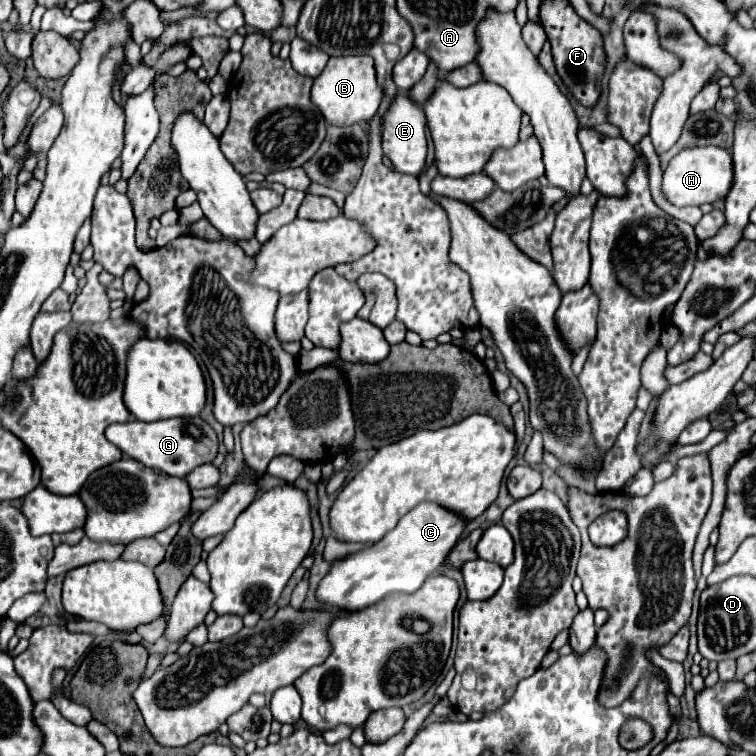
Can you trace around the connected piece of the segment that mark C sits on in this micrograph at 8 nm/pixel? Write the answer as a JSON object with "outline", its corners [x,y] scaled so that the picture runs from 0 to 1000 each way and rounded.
{"outline":[[[575,664],[549,669],[501,717],[480,725],[478,730],[462,733],[454,741],[443,741],[435,759],[419,778],[422,799],[470,810],[504,796],[517,783],[544,786],[554,780],[557,772],[586,746],[594,728],[610,712],[615,696],[618,688],[612,683],[604,683]]]}

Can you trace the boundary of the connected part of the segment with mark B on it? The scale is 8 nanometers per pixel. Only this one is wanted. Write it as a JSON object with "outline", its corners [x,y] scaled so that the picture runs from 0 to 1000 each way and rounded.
{"outline":[[[446,74],[438,77],[430,93],[417,103],[411,119],[414,135],[440,167],[462,167],[485,161],[496,153],[507,132],[507,116],[499,111],[499,98],[491,74]]]}

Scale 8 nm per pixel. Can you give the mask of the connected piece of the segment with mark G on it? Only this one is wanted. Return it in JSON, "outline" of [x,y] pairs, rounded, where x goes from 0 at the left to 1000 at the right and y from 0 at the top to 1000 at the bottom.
{"outline":[[[221,553],[205,558],[173,556],[163,561],[147,561],[139,569],[139,577],[147,587],[152,587],[165,603],[187,611],[194,619],[213,622],[224,630],[242,632],[247,624],[266,614],[282,611],[287,601],[287,577],[282,566],[266,553]]]}

